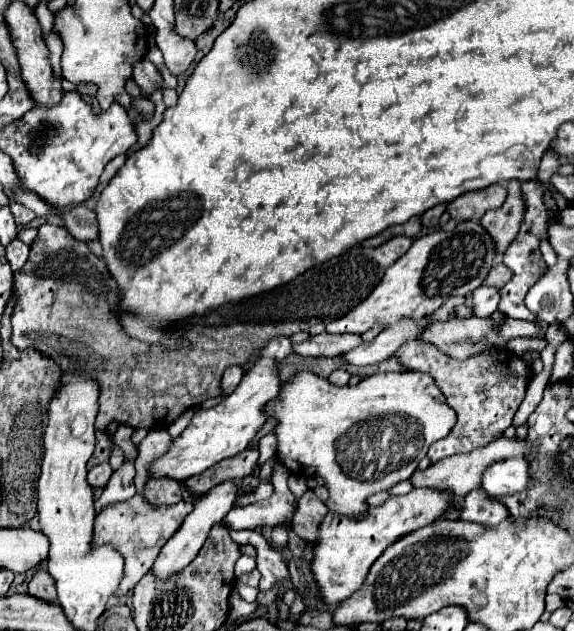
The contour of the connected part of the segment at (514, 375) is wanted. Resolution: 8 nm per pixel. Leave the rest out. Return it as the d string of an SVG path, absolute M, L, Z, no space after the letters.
M420 339L406 341L402 349L398 349L396 357L406 369L422 371L434 377L436 385L444 393L448 405L456 411L458 423L450 431L448 437L436 441L430 451L430 463L442 461L456 453L468 453L476 447L484 447L494 439L502 437L504 429L512 425L514 413L520 407L526 385L530 381L530 367L512 351L484 351L482 355L470 357L468 361L456 361L434 349L434 345L426 345Z

